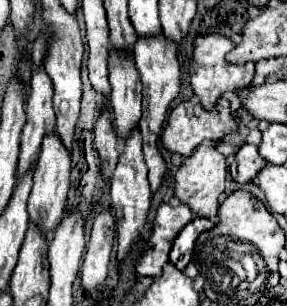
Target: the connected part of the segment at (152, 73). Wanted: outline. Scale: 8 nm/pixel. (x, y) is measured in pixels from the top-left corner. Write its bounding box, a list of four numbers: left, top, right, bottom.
[135,33,181,191]

